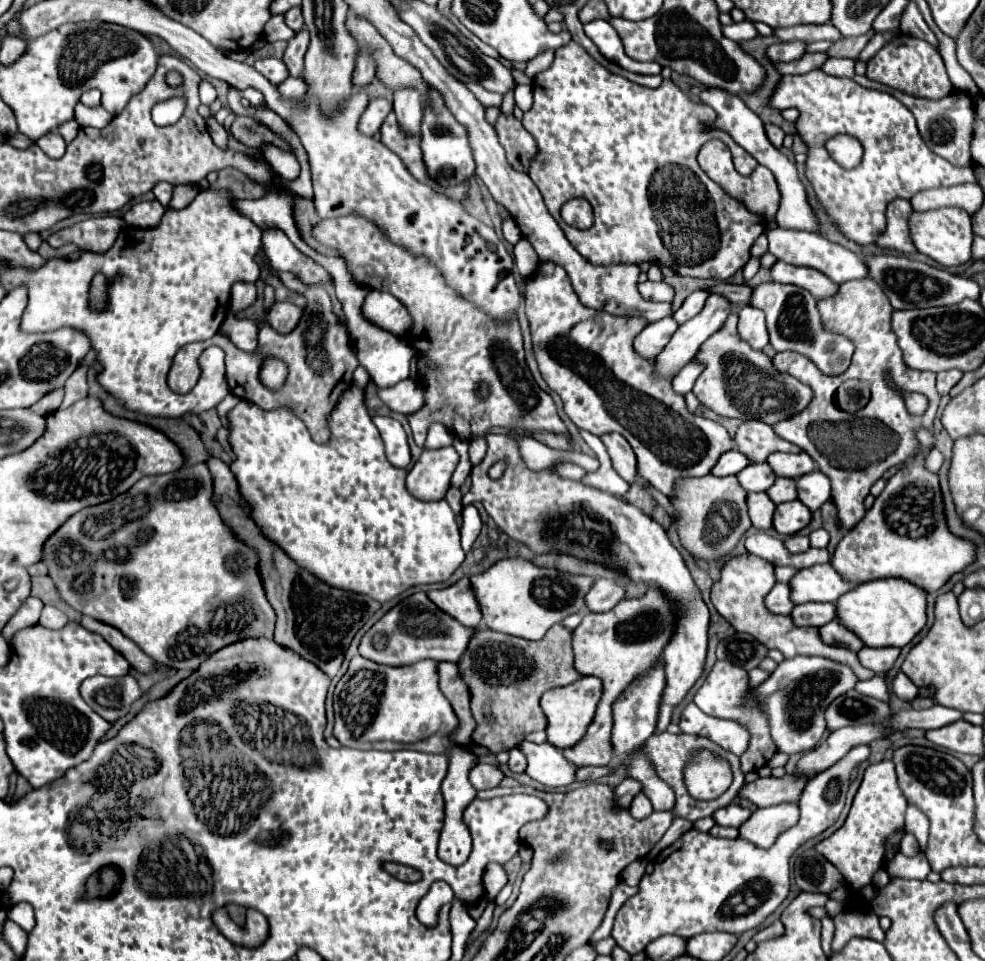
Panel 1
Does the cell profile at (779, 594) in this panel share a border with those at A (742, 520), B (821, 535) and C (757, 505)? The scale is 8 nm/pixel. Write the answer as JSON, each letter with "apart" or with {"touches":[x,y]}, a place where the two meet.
{"A":"apart","B":"apart","C":"apart"}

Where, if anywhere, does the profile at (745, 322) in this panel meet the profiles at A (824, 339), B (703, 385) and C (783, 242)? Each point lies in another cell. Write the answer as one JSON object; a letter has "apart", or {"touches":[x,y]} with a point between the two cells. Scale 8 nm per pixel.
{"A":{"touches":[764,315]},"B":{"touches":[741,336]},"C":"apart"}

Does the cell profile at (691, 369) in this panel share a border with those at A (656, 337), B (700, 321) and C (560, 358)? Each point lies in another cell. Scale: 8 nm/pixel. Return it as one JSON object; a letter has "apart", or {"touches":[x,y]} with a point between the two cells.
{"A":"apart","B":{"touches":[683,366]},"C":{"touches":[674,389]}}

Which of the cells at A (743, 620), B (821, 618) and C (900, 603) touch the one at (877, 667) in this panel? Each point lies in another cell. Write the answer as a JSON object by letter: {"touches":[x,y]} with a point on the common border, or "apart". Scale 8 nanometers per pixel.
{"A":{"touches":[863,666]},"B":"apart","C":{"touches":[883,646]}}

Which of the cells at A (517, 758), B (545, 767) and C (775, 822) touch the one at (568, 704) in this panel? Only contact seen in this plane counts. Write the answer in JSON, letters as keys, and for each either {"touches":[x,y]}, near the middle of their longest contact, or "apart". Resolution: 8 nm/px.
{"A":"apart","B":{"touches":[554,745]},"C":"apart"}

